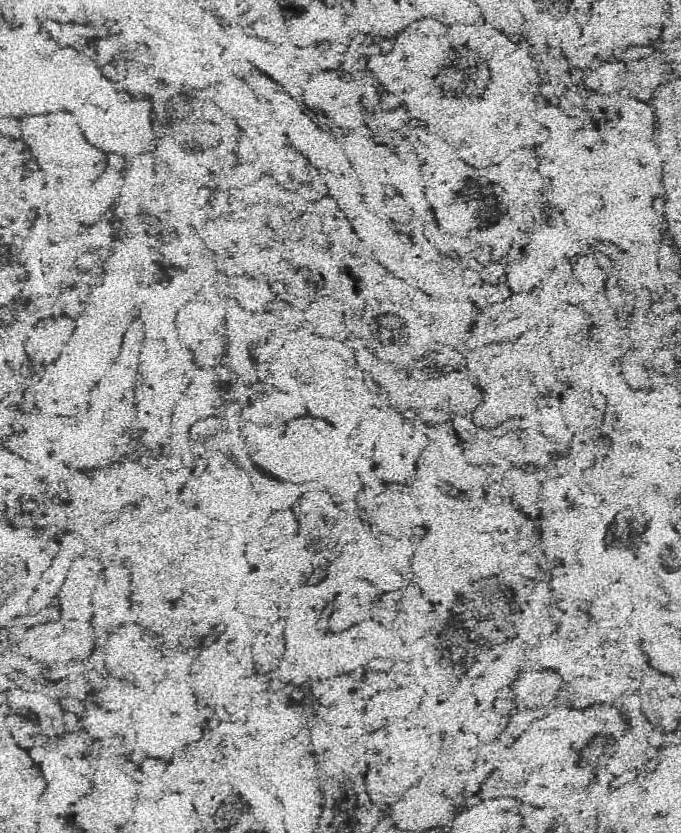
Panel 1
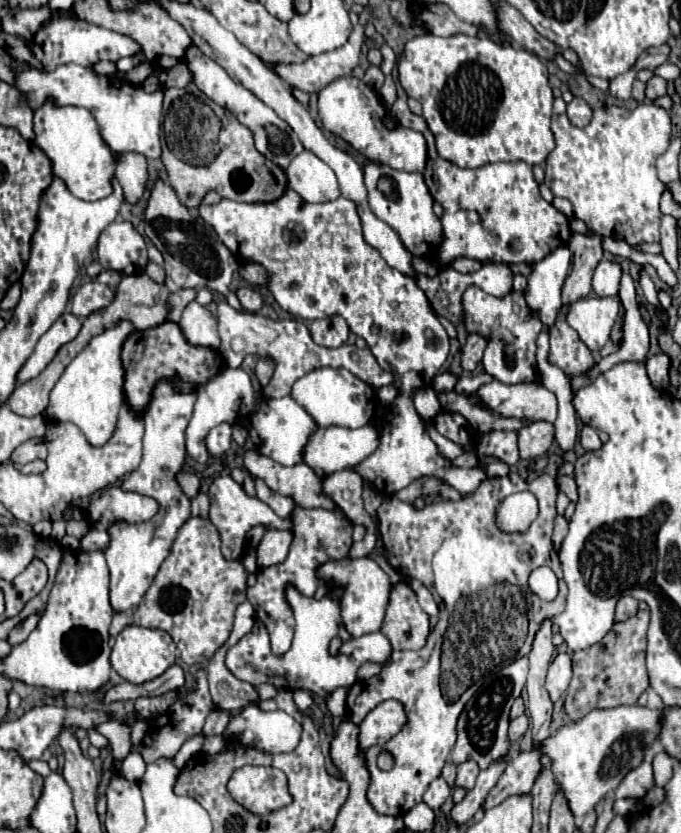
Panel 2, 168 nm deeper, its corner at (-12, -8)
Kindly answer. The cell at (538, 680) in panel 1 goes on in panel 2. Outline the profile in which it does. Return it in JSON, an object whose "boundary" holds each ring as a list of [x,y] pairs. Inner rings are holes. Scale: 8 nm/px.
{"boundary":[[[560,653],[552,663],[550,663],[550,669],[548,669],[548,677],[546,677],[546,691],[550,693],[550,699],[556,703],[568,683],[570,683],[570,677],[572,677],[572,663],[570,663],[570,655],[566,653]]]}

